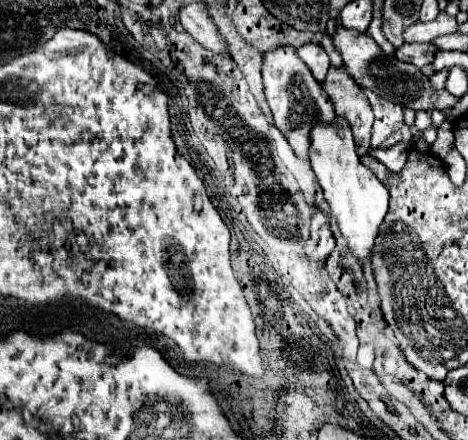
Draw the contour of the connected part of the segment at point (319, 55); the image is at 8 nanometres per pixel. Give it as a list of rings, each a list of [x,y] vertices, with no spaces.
[[[304,44],[296,50],[296,54],[302,58],[302,62],[310,68],[312,76],[322,84],[326,78],[326,72],[330,68],[330,60],[328,54],[324,52],[324,48],[320,44]]]

